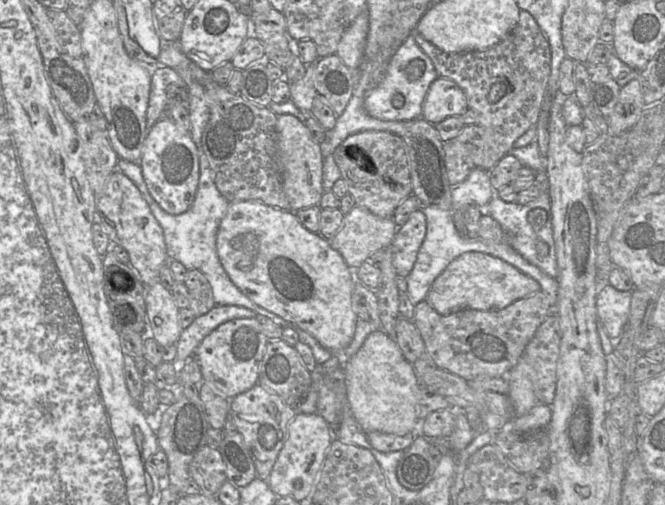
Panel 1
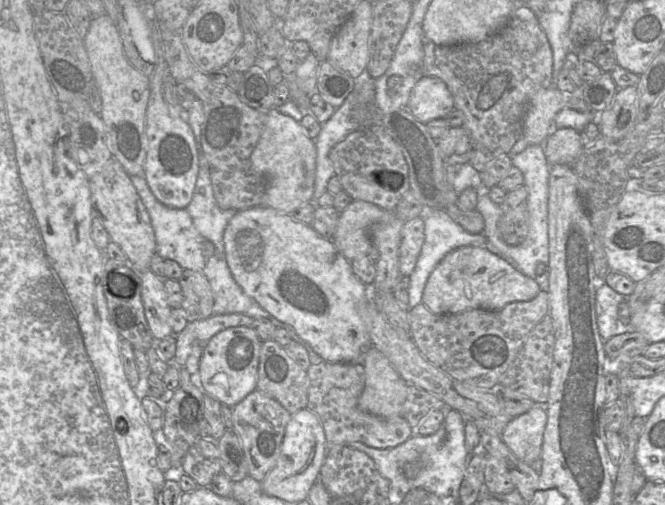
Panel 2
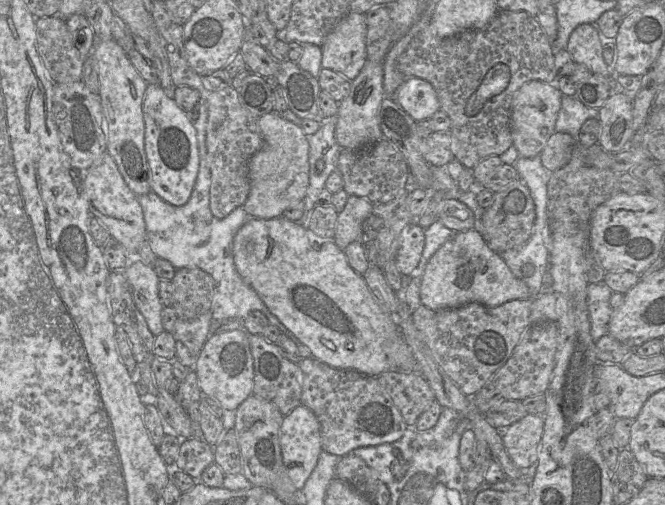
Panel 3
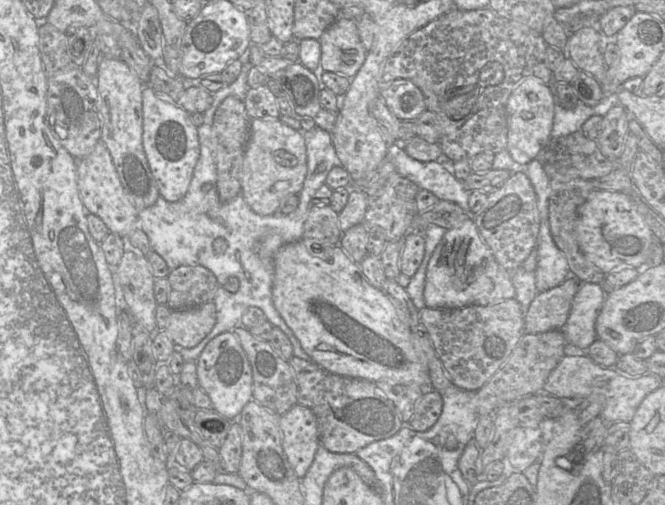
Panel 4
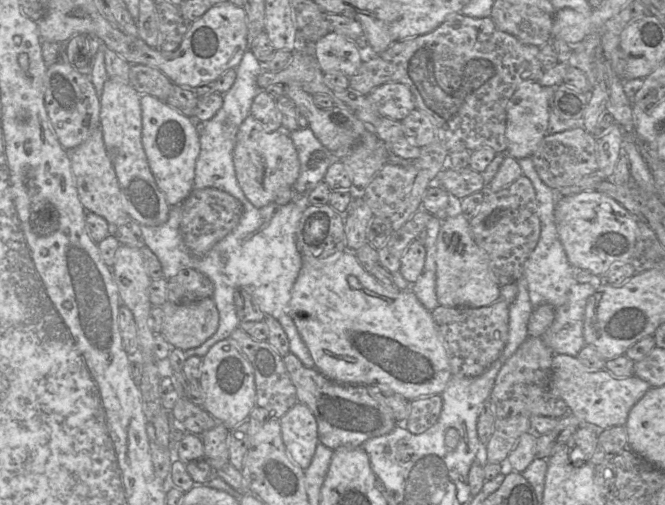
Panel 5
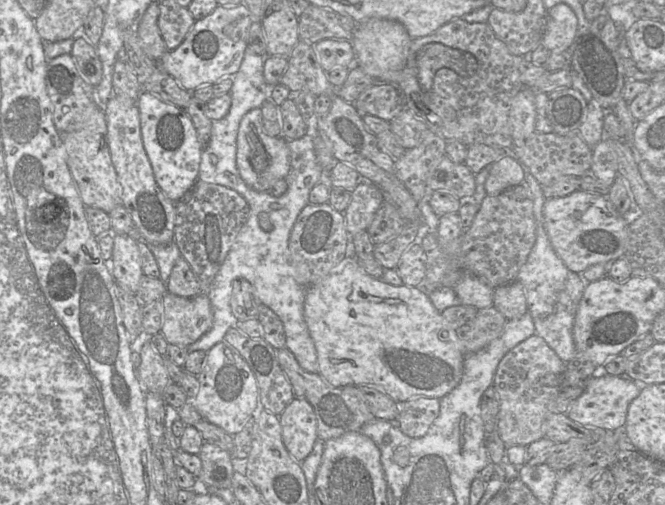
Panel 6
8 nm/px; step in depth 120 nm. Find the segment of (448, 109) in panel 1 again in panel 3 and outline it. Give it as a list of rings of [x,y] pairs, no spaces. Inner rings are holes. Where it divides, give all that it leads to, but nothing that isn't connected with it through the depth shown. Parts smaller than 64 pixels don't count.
[[[407,77],[393,98],[415,121],[427,120],[440,109],[434,87],[418,77]]]

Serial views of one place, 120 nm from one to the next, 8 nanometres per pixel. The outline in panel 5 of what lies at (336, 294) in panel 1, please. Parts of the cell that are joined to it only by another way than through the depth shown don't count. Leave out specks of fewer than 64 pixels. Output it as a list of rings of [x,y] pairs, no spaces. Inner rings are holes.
[[[346,249],[341,252],[336,252],[327,258],[317,259],[314,257],[301,257],[302,266],[291,289],[291,297],[289,301],[289,315],[292,318],[297,331],[306,345],[314,365],[321,374],[328,379],[352,385],[380,385],[384,386],[396,394],[399,394],[408,401],[412,401],[422,397],[430,397],[433,395],[441,395],[447,383],[452,377],[447,353],[444,343],[439,335],[437,326],[432,318],[431,312],[428,311],[418,300],[411,289],[398,290],[387,289],[370,273],[366,272],[360,265],[355,252]],[[355,276],[362,285],[361,289],[352,289],[348,284],[348,277]]]

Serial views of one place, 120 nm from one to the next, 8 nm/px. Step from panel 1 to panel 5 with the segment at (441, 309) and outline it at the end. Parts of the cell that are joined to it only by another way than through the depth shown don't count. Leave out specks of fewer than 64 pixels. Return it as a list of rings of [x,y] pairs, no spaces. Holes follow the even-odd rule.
[[[451,208],[447,211],[447,217],[441,222],[436,248],[436,297],[440,306],[480,308],[490,306],[500,299],[501,286],[489,267],[485,252],[473,239],[469,219],[460,211]]]

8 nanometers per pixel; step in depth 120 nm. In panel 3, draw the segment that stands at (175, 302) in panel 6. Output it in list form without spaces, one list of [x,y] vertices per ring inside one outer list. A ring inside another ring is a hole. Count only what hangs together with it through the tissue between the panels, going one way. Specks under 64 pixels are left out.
[[[211,310],[193,320],[178,319],[171,333],[192,355],[198,356],[210,335],[211,321]]]

